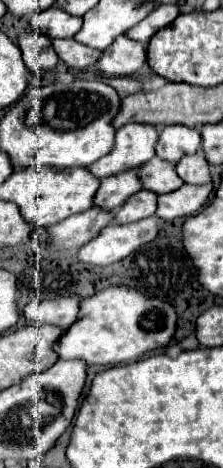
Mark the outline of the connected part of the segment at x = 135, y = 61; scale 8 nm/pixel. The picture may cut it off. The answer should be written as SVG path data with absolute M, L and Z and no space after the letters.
M128 35L116 37L116 41L102 53L98 65L106 75L130 77L146 63L146 45L132 41Z

